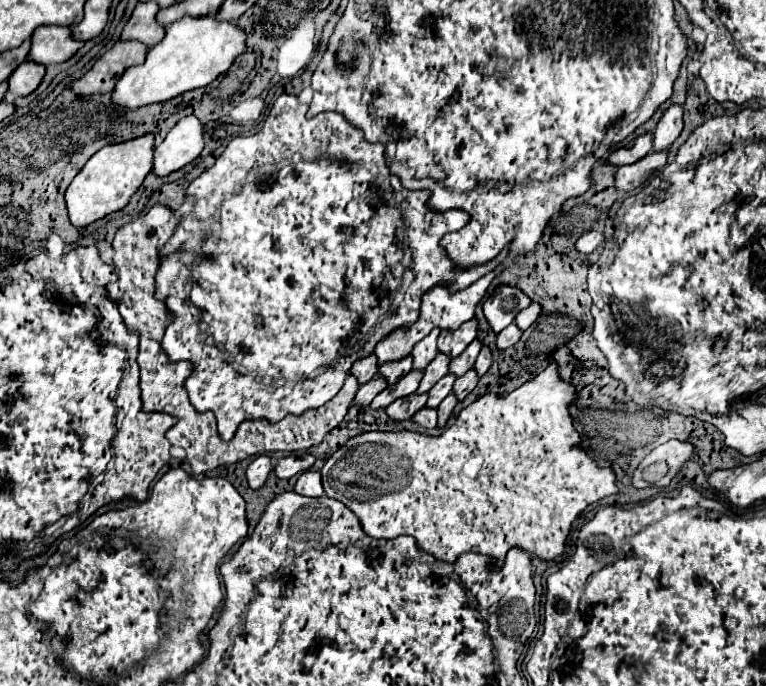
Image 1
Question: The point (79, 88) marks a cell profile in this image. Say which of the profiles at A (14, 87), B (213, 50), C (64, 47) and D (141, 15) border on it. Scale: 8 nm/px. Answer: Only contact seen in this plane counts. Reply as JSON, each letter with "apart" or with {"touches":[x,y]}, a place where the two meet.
{"A":"apart","B":{"touches":[128,67]},"C":"apart","D":{"touches":[137,41]}}

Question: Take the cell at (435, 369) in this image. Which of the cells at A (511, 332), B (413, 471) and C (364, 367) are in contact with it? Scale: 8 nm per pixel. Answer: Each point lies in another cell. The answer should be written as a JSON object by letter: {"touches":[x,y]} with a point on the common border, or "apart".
{"A":"apart","B":"apart","C":"apart"}

